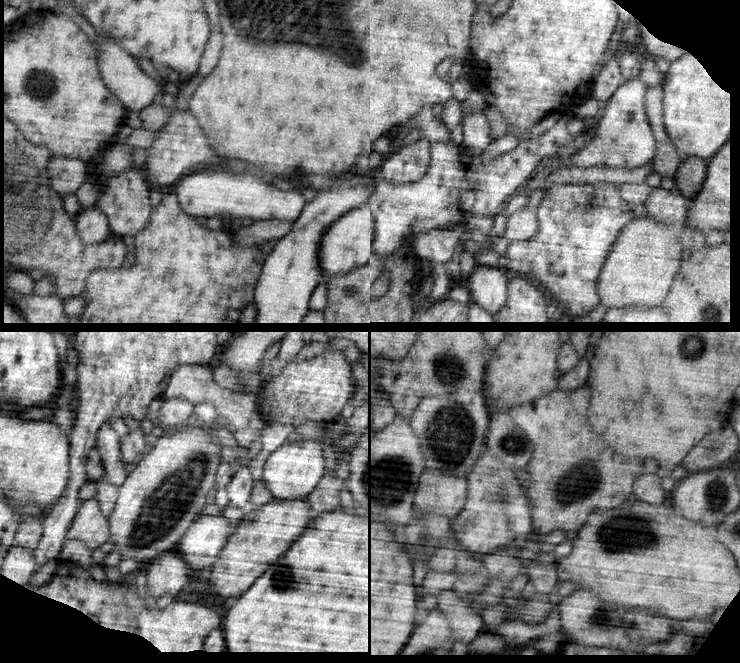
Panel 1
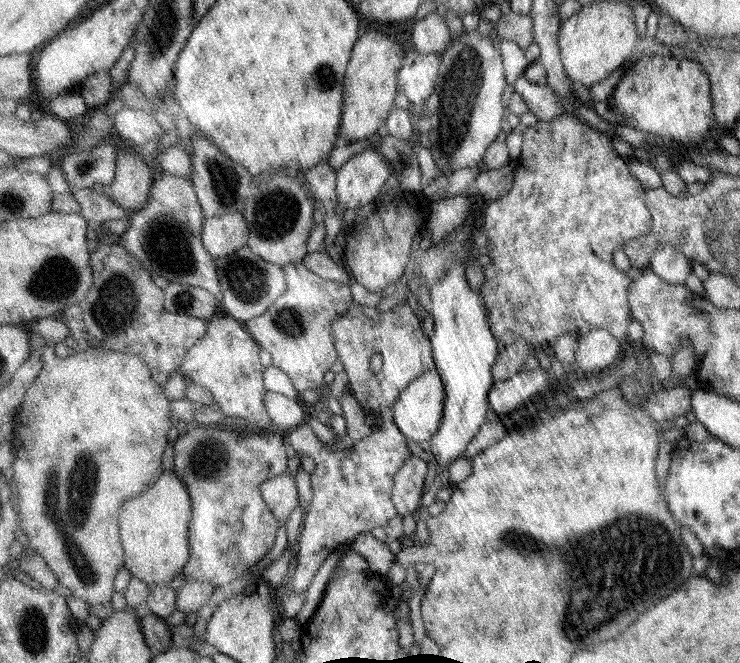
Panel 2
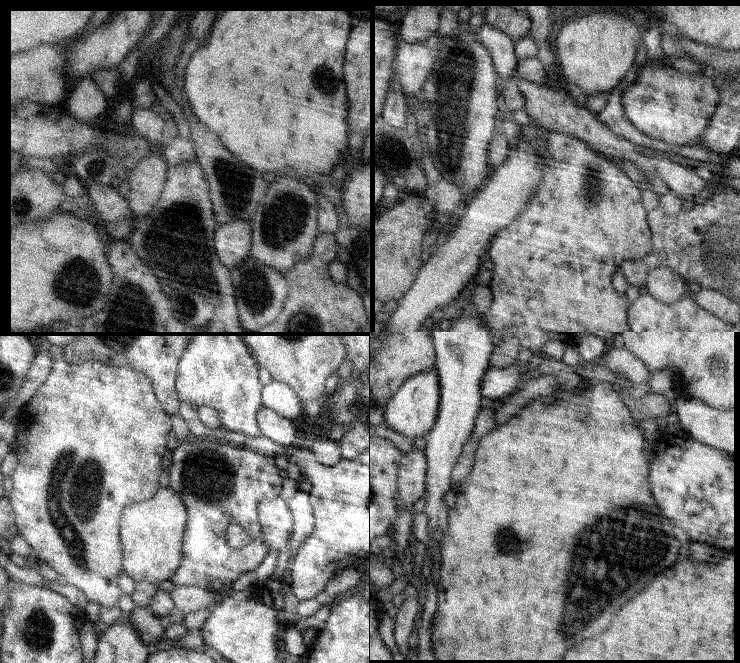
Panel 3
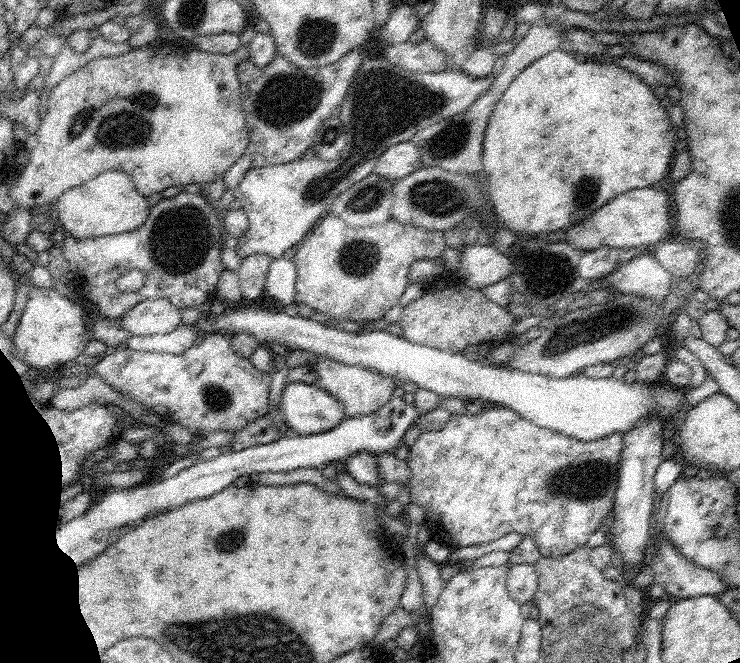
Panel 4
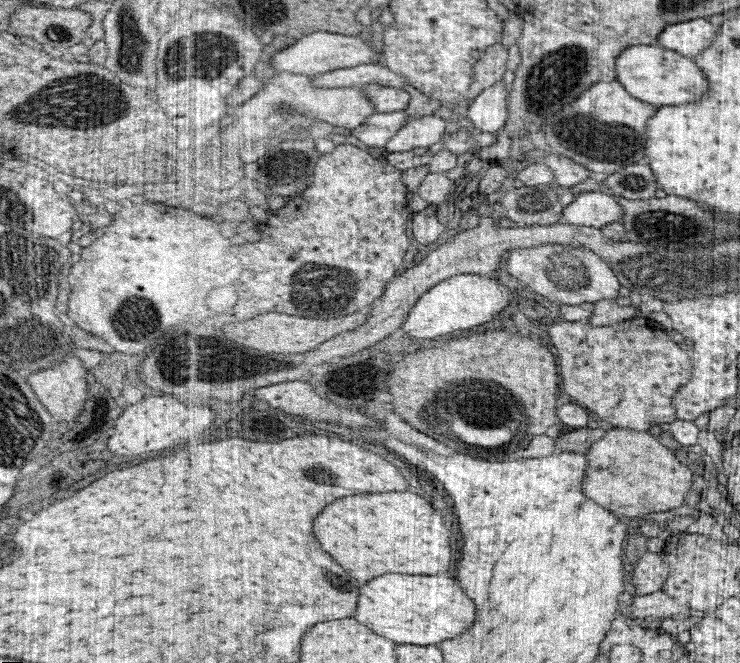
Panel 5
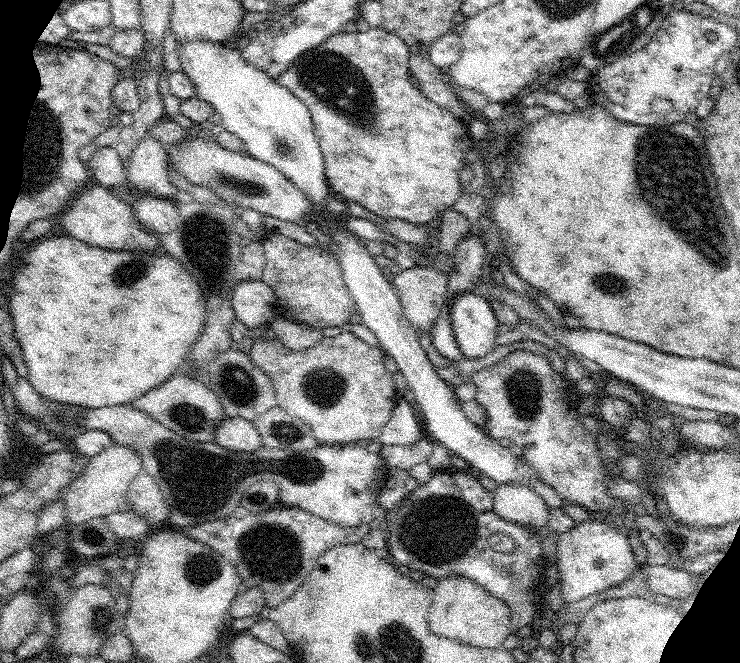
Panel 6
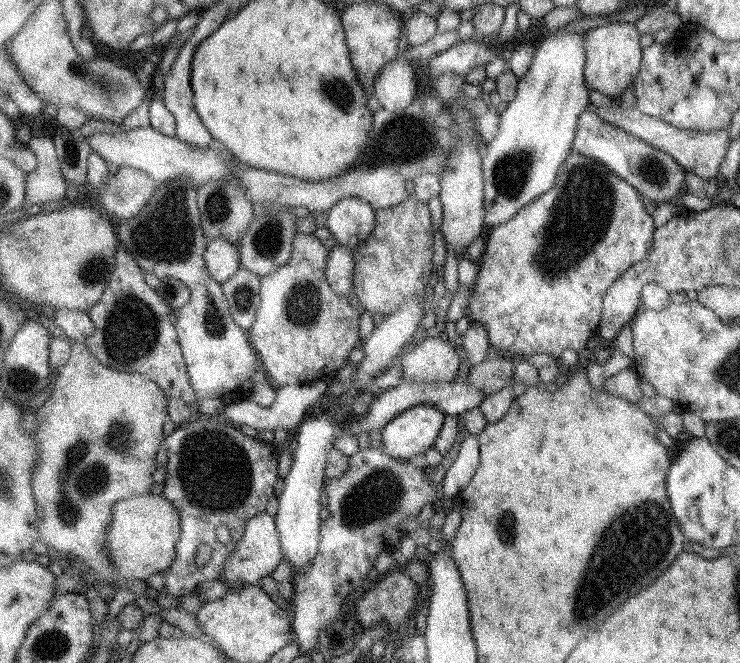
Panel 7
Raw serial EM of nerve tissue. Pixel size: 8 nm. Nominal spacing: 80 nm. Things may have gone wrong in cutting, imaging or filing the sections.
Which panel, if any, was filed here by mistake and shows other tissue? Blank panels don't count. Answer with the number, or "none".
5

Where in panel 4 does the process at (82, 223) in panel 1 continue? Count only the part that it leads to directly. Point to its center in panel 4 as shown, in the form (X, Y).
(521, 583)

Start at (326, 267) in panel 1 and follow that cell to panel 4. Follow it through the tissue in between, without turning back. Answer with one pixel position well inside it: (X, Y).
(307, 411)

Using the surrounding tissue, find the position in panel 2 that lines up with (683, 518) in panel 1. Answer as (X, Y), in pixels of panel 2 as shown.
(2, 323)

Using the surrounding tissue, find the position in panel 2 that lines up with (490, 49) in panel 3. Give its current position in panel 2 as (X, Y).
(496, 59)

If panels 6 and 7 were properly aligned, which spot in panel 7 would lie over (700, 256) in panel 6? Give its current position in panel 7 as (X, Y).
(569, 605)

